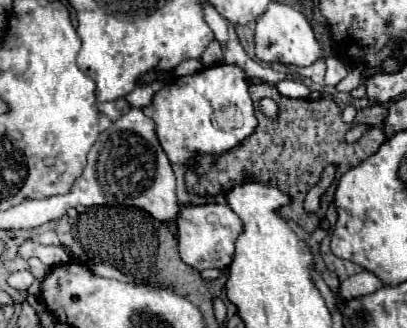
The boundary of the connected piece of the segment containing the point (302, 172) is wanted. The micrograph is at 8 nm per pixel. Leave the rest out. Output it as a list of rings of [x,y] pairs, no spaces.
[[[251,84],[249,86],[249,94],[253,98],[255,104],[261,102],[261,98],[275,98],[277,106],[279,106],[279,114],[275,118],[267,118],[261,108],[255,108],[255,116],[259,120],[259,126],[255,130],[255,134],[251,134],[241,146],[237,146],[237,150],[231,150],[229,154],[223,154],[219,160],[213,160],[209,156],[199,156],[195,158],[187,168],[185,168],[185,180],[187,180],[187,190],[195,192],[199,196],[217,196],[221,194],[225,188],[231,188],[239,182],[245,180],[257,180],[257,182],[265,182],[269,186],[277,186],[279,190],[285,190],[291,196],[291,204],[281,210],[281,214],[285,214],[285,218],[297,222],[301,228],[305,228],[307,232],[313,232],[321,218],[323,218],[323,210],[319,210],[317,214],[307,214],[303,210],[303,200],[305,194],[311,186],[315,186],[315,182],[321,180],[323,170],[329,164],[335,164],[335,180],[329,188],[329,192],[323,196],[323,204],[321,206],[329,206],[333,202],[333,192],[337,186],[337,180],[353,166],[359,166],[363,160],[367,160],[369,156],[373,156],[379,146],[385,142],[385,134],[383,134],[383,120],[387,114],[387,108],[379,102],[373,102],[371,106],[363,108],[357,112],[355,124],[365,122],[371,124],[371,130],[367,130],[359,142],[355,144],[347,144],[345,142],[345,132],[349,130],[349,124],[343,122],[341,118],[341,106],[329,98],[323,98],[319,102],[313,100],[289,100],[285,96],[281,96],[277,92],[277,88],[273,84]]]

